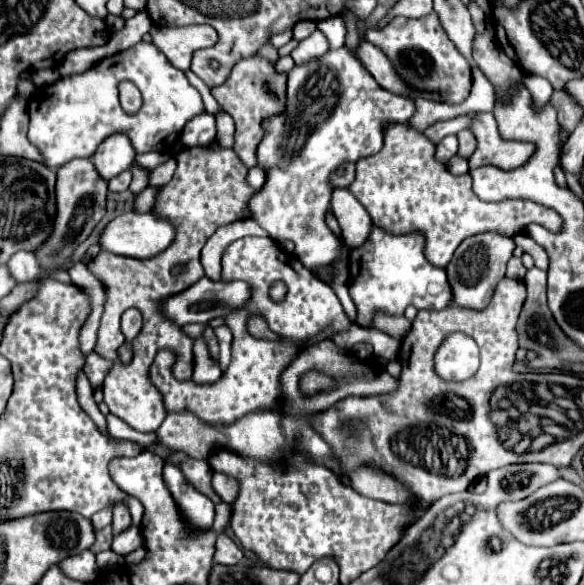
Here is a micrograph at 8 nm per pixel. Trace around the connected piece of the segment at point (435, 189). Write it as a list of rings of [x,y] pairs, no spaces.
[[[391,124],[385,132],[385,144],[375,156],[357,162],[357,178],[349,186],[353,196],[365,206],[371,220],[393,234],[419,230],[427,236],[425,256],[434,266],[445,268],[457,246],[481,232],[519,234],[527,224],[537,222],[557,232],[561,218],[557,212],[529,200],[483,202],[471,190],[471,176],[455,176],[433,158],[435,144],[407,124]]]

